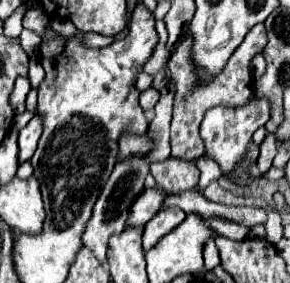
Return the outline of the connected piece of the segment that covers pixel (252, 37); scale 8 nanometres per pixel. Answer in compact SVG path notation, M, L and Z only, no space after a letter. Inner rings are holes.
M259 23L247 33L245 41L241 43L241 47L237 47L237 51L233 53L233 57L227 63L227 67L223 69L223 73L217 75L209 83L199 83L199 77L195 73L195 67L191 61L191 37L183 39L177 45L177 49L173 51L173 55L169 59L171 77L177 83L173 121L171 121L171 155L173 157L183 157L189 161L199 159L203 155L203 149L205 149L203 141L199 137L199 125L201 125L201 119L205 117L205 113L217 105L241 107L251 99L251 95L253 95L251 59L257 53L263 53L265 45L267 45L267 31L265 31L265 25Z

